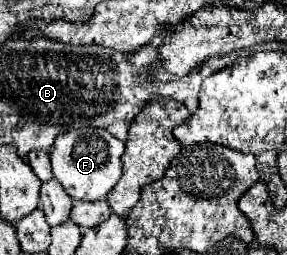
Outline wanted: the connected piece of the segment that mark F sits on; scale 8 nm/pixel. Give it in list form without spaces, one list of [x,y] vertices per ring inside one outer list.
[[[91,129],[91,133],[65,131],[55,139],[51,151],[53,175],[73,199],[83,199],[83,201],[105,199],[121,177],[123,151],[125,151],[125,143],[113,137],[111,133],[107,133],[105,129]]]

